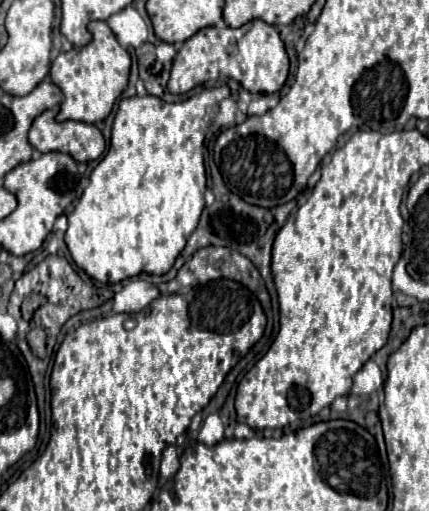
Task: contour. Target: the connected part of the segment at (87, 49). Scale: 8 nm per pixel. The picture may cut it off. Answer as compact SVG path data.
M91 21L89 33L93 35L89 45L73 47L69 42L63 42L62 52L67 53L57 55L51 63L49 77L63 91L65 97L55 117L57 121L69 121L69 119L83 123L103 121L111 113L115 99L127 87L129 67L131 67L129 53L117 43L115 35L111 33L105 21Z

